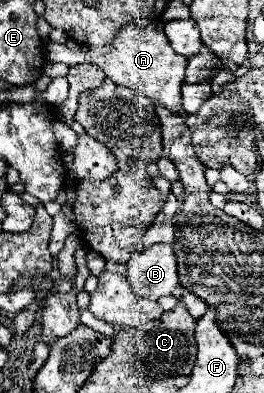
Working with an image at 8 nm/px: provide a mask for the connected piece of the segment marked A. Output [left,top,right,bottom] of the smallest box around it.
[46,24,188,112]

